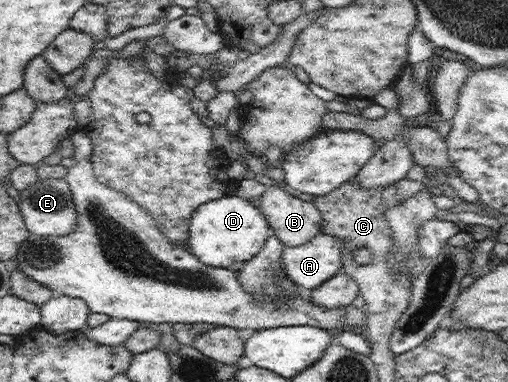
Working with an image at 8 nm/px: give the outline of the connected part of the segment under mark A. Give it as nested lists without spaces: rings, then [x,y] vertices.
[[[318,232],[308,243],[299,246],[284,245],[282,264],[285,276],[307,293],[311,292],[342,271],[343,247],[341,239],[323,232]]]

